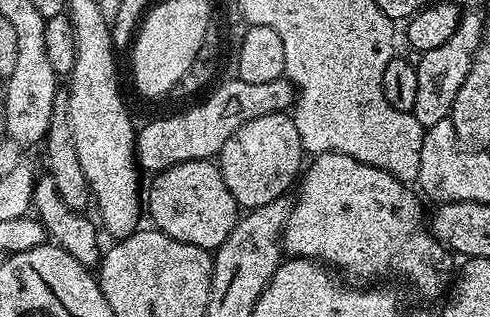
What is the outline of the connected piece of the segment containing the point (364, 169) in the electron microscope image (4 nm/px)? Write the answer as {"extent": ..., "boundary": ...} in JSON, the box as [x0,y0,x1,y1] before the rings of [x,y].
{"extent":[282,152,453,299],"boundary":[[[341,152],[316,154],[306,163],[305,173],[298,183],[299,199],[294,199],[291,216],[283,230],[282,249],[292,258],[307,258],[331,268],[336,266],[351,278],[383,278],[391,273],[395,278],[412,282],[421,297],[442,299],[453,281],[452,255],[435,239],[428,215],[423,215],[424,203],[411,189],[408,183],[389,172],[373,168],[373,164],[361,164],[361,160],[353,160],[353,156]]]}

